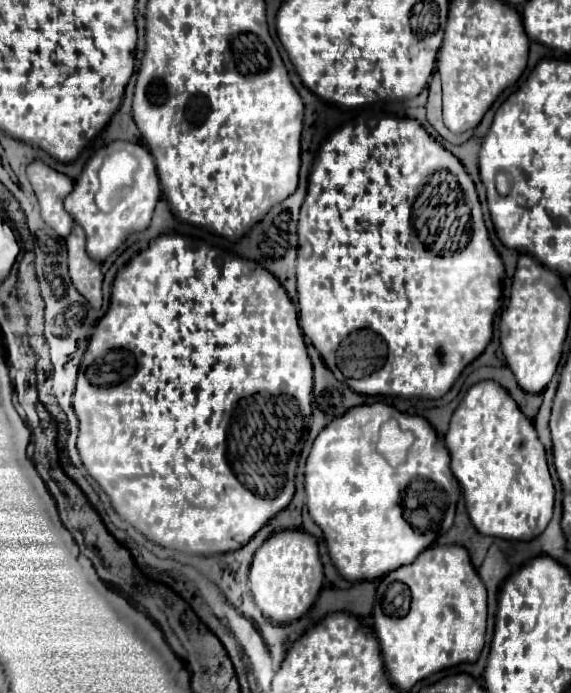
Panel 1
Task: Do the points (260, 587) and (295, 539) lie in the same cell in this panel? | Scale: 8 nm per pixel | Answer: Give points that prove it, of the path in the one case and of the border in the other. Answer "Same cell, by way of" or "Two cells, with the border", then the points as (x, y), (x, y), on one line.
Same cell, by way of (280, 562)

